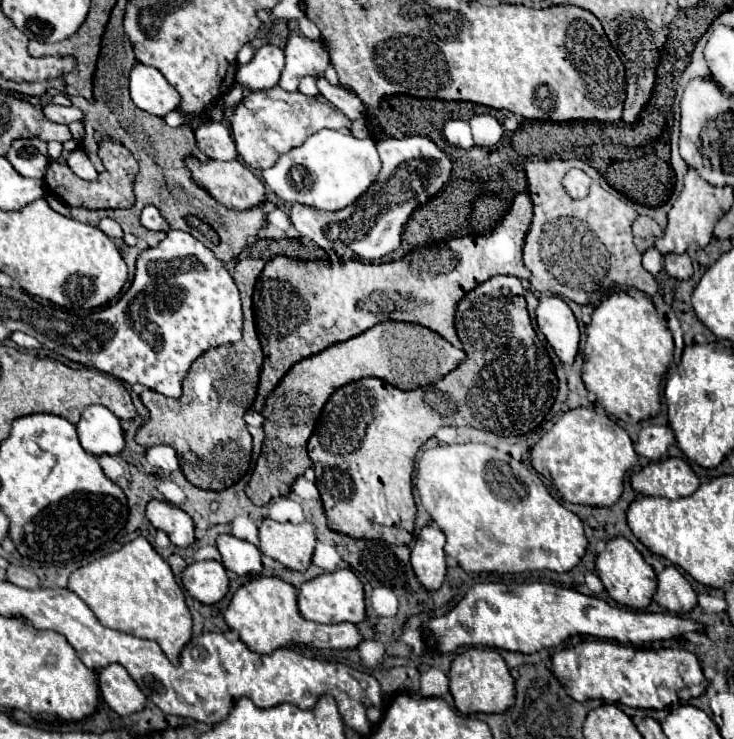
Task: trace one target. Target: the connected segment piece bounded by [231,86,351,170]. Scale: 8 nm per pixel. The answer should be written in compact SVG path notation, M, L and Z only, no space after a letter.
M275 86L269 92L267 90L249 92L231 116L231 130L233 130L233 140L237 144L237 152L243 158L243 162L251 168L263 170L273 166L281 154L301 146L311 134L327 126L335 126L335 130L341 130L341 128L349 128L351 124L351 120L343 112L333 108L321 96L305 98L299 104L287 104L277 92L283 90Z

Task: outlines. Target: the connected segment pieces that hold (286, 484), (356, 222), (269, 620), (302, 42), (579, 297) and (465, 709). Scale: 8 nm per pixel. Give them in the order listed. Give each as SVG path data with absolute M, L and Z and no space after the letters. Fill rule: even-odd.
M395 320L379 322L355 338L337 342L337 346L329 346L329 350L321 350L321 354L305 358L305 362L297 362L297 366L281 378L277 390L269 394L261 412L265 418L265 442L253 476L245 486L245 494L257 506L267 506L271 498L289 494L293 480L313 466L305 444L315 428L321 408L337 388L365 376L377 376L401 390L415 390L439 382L461 362L465 362L465 352L445 342L445 338L437 332L425 330L425 326Z
M423 136L381 140L377 142L377 152L383 168L377 176L377 182L373 182L373 186L369 186L369 190L361 194L357 202L337 212L315 210L305 204L295 204L291 208L291 222L303 238L315 242L321 248L333 248L337 254L341 254L345 244L357 256L371 262L389 256L401 246L401 232L405 222L419 204L435 196L447 184L451 162L429 138Z
M253 578L251 582L239 586L225 610L225 622L239 638L257 654L271 654L277 648L291 644L305 644L311 648L335 648L349 650L357 648L363 636L351 622L341 624L317 624L301 618L297 610L297 590L281 578Z
M291 34L285 46L285 68L279 86L283 90L297 92L301 78L305 76L321 78L327 66L329 66L329 54L321 42Z
M543 160L527 162L525 172L533 200L533 222L523 246L523 262L531 270L531 292L551 292L581 306L595 304L599 290L637 288L649 296L657 292L657 282L641 266L641 252L633 244L631 224L637 212L601 186L601 174L593 166L583 160ZM571 168L581 168L593 178L589 196L583 200L569 198L561 186L563 174Z
M469 648L455 656L449 672L451 694L455 706L461 714L501 714L515 702L515 680L509 674L509 668L503 656L493 648Z

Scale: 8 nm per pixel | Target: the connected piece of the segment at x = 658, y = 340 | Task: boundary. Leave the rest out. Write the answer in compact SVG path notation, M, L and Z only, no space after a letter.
M619 290L595 308L591 324L587 326L587 338L583 346L583 382L585 388L595 394L595 400L605 408L607 414L627 424L637 424L641 420L657 416L661 410L661 380L671 360L673 336L665 321L657 316L653 302L645 294L637 294L635 298L633 294Z

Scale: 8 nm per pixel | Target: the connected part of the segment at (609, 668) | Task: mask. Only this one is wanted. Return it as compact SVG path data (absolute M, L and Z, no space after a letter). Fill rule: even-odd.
M587 640L577 646L563 648L553 656L553 672L565 686L565 692L579 702L599 698L631 708L653 710L677 706L679 702L697 698L709 686L693 652L681 648L649 650L609 640ZM681 666L685 666L685 670L681 670Z

